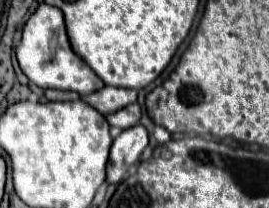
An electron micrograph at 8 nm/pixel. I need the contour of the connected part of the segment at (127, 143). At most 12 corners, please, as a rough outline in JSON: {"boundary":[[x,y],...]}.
{"boundary":[[137,124],[113,140],[107,182],[121,182],[139,160],[149,134]]}

